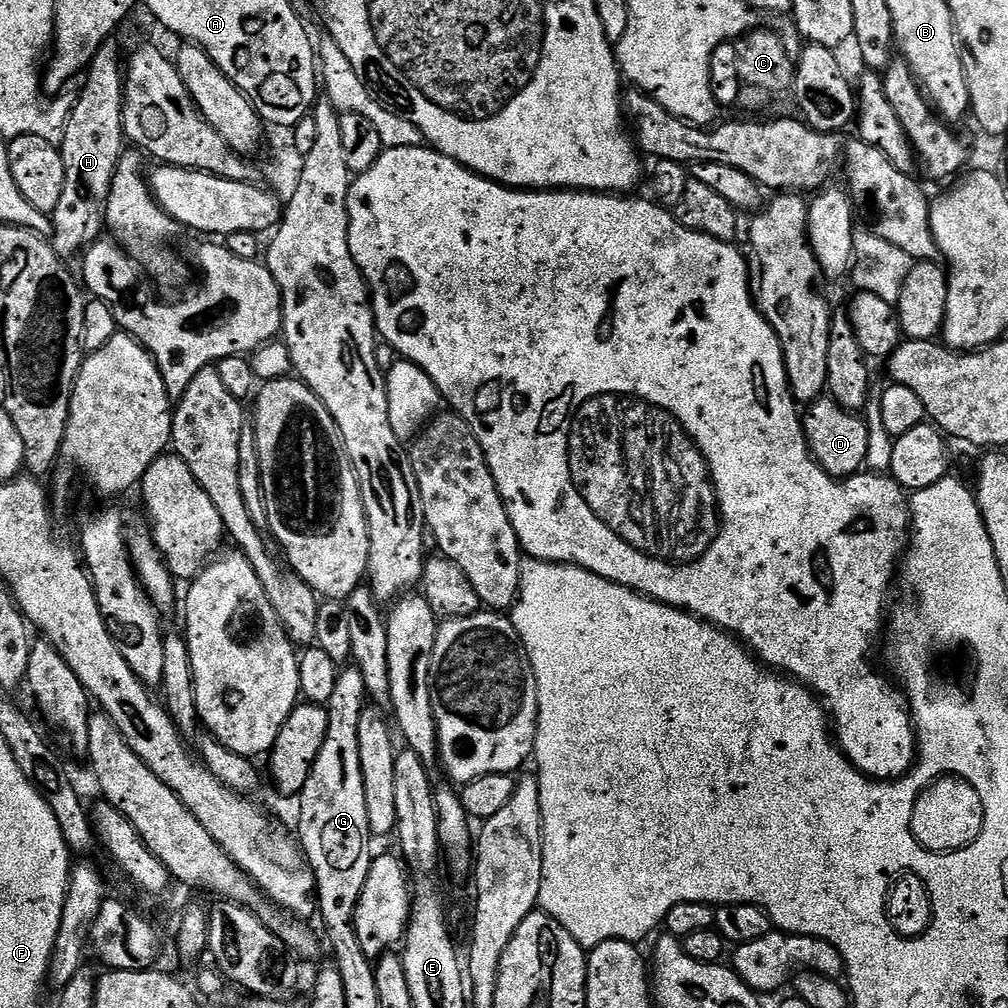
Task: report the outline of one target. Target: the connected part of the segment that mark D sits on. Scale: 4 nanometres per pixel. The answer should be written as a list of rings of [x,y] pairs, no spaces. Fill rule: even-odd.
[[[821,398],[807,405],[802,419],[808,450],[828,476],[846,480],[865,467],[870,434],[863,415],[847,412],[836,400]]]

